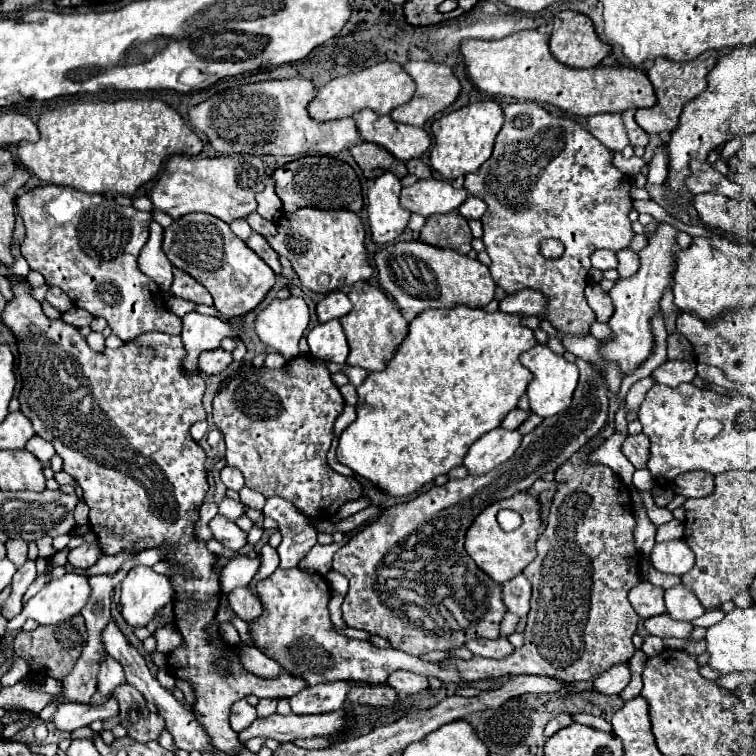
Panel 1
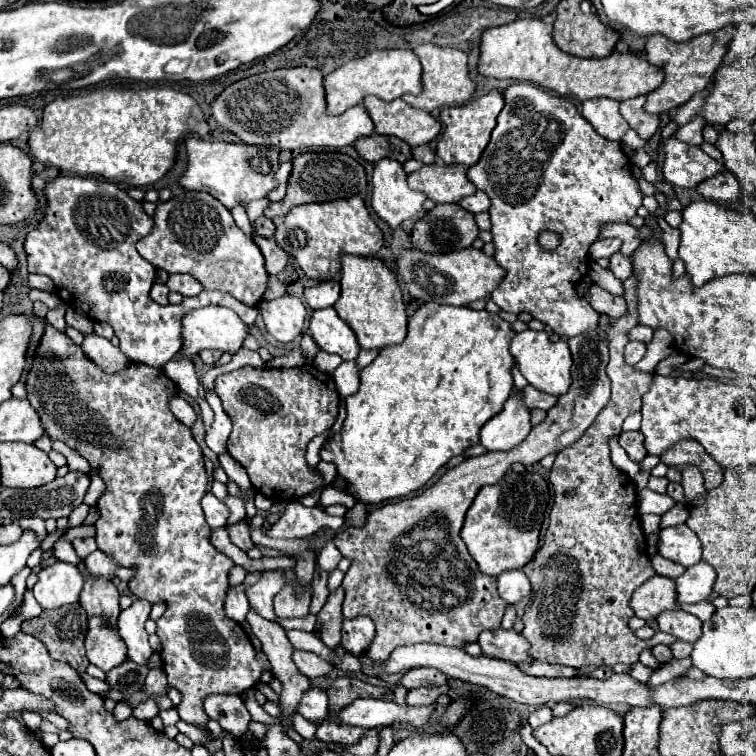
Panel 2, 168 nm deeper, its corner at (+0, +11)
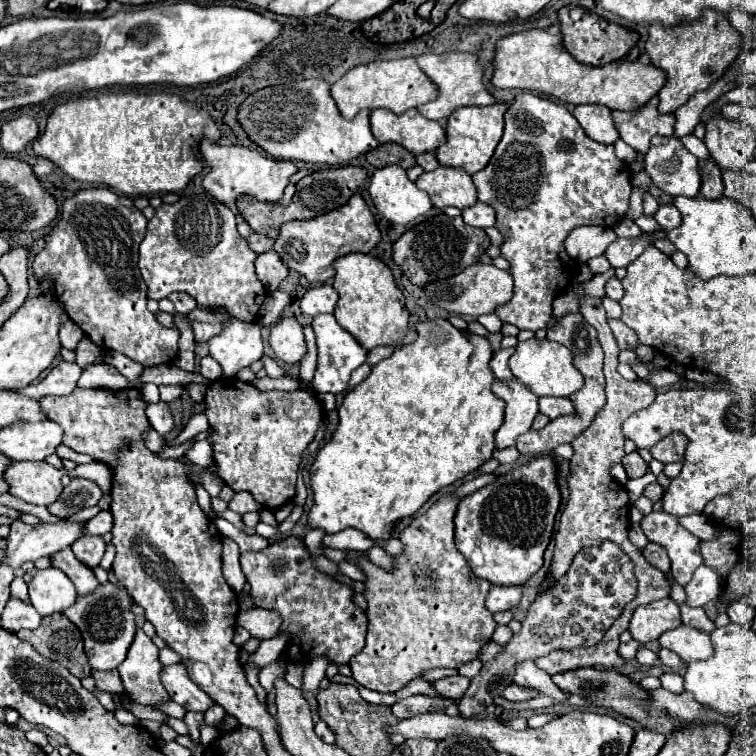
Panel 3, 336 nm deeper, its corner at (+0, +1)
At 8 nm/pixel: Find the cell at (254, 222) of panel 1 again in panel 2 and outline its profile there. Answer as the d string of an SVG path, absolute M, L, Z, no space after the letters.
M260 216L260 218L256 218L256 222L254 222L254 232L256 232L258 236L270 238L270 236L274 236L274 222L268 220L266 216Z

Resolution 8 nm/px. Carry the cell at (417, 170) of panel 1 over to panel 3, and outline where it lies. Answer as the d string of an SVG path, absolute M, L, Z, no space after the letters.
M424 152L424 154L416 156L416 160L418 160L418 164L420 164L424 170L436 170L436 168L440 166L434 152Z

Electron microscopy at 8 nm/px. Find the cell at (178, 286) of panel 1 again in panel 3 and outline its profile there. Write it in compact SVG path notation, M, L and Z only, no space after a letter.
M176 292L176 294L170 294L168 296L176 308L176 312L180 314L190 314L194 308L196 308L196 300L192 300L188 294L184 292Z

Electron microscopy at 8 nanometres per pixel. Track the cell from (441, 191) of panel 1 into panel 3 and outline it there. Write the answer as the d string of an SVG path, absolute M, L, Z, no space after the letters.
M440 166L434 172L424 172L416 180L416 186L428 192L432 204L438 208L456 206L464 210L478 202L472 178L462 168Z

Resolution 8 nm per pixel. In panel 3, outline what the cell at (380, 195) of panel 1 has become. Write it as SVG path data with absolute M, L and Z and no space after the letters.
M384 166L370 178L370 196L376 210L392 224L408 224L432 210L432 202L400 166Z

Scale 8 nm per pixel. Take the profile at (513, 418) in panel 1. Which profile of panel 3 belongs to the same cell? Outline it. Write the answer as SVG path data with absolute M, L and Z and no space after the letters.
M540 398L540 412L554 420L564 414L574 414L574 406L570 398Z

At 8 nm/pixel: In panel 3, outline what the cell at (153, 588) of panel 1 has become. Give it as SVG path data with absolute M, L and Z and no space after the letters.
M138 628L126 660L118 666L120 680L124 680L124 694L142 706L160 706L168 702L170 694L160 682L162 668L156 644Z

